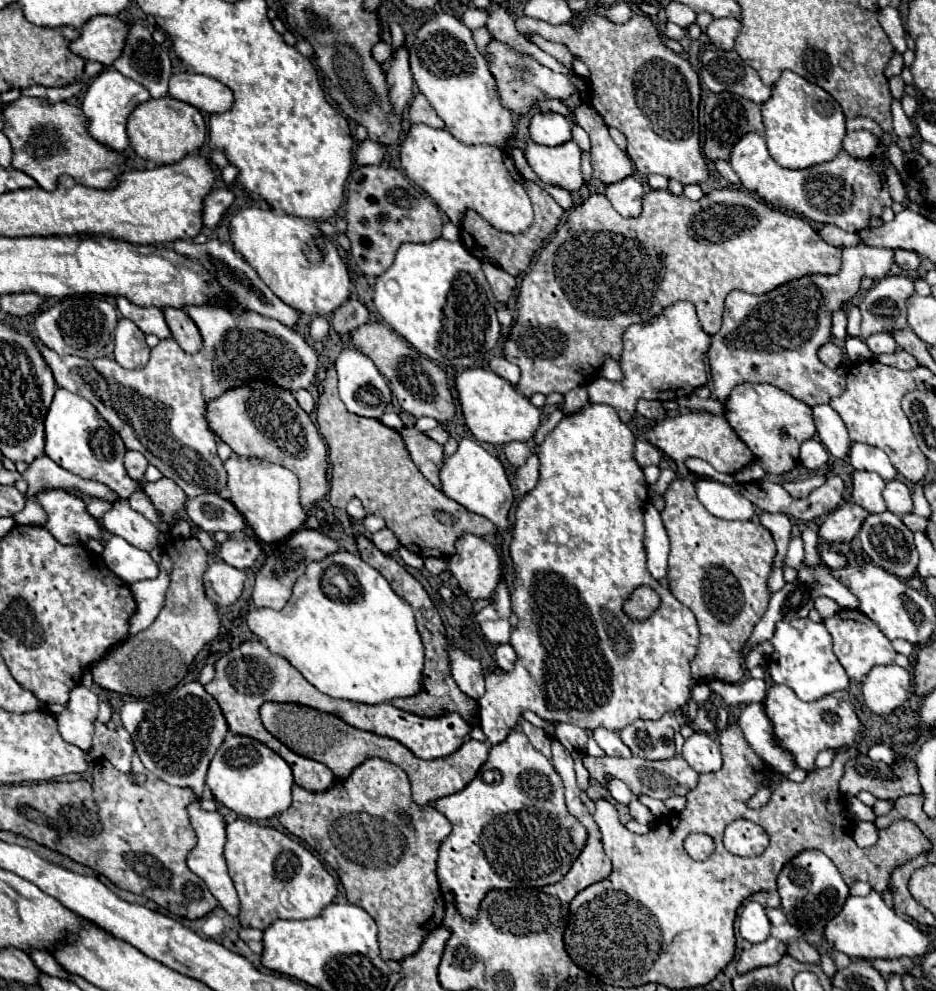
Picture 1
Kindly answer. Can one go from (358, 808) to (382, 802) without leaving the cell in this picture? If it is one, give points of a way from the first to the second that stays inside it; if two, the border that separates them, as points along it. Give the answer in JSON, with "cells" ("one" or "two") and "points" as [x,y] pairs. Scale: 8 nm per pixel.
{"cells":"one","points":[[362,799]]}

